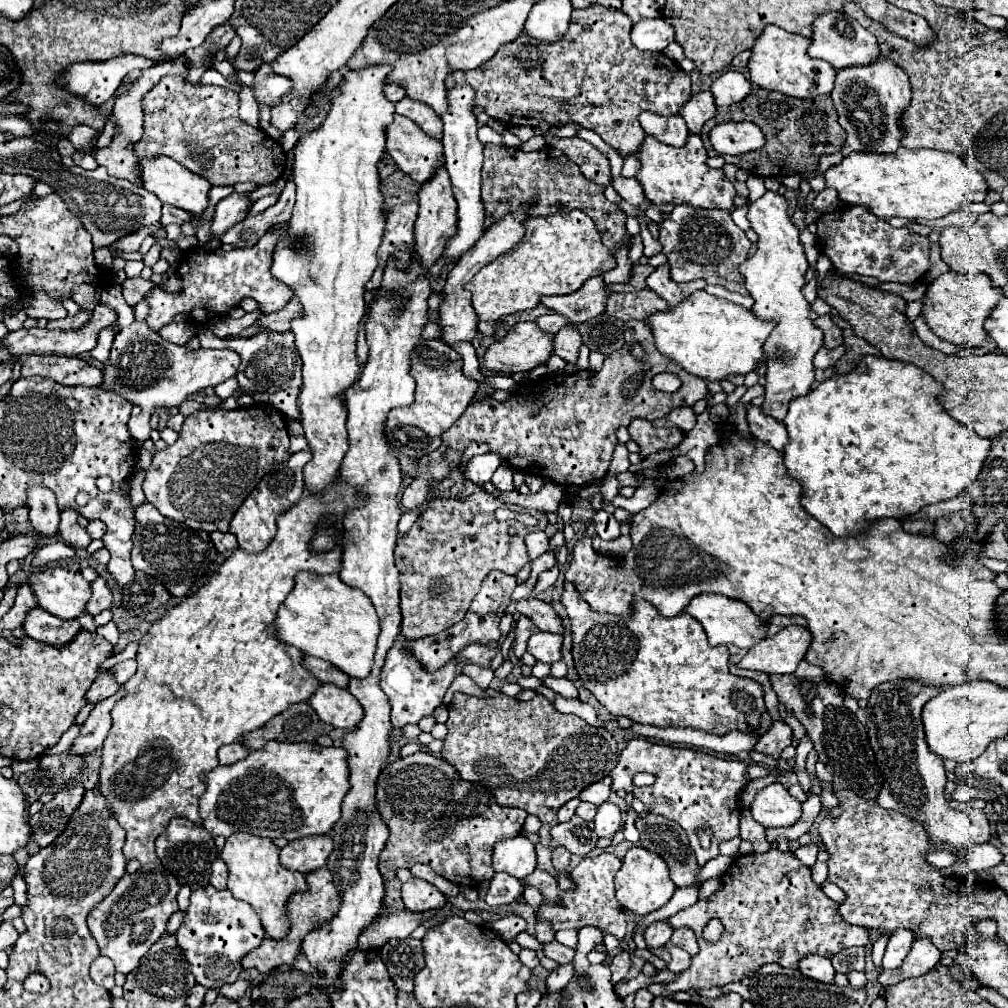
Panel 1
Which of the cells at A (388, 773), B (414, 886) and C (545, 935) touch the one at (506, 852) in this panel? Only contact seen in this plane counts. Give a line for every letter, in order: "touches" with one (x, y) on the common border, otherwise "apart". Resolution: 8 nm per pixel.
A: touches (493, 848)
B: apart
C: apart

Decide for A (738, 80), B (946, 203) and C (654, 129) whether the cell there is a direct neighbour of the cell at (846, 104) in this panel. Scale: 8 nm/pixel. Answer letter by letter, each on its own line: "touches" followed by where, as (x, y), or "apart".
A: apart
B: touches (873, 152)
C: apart

